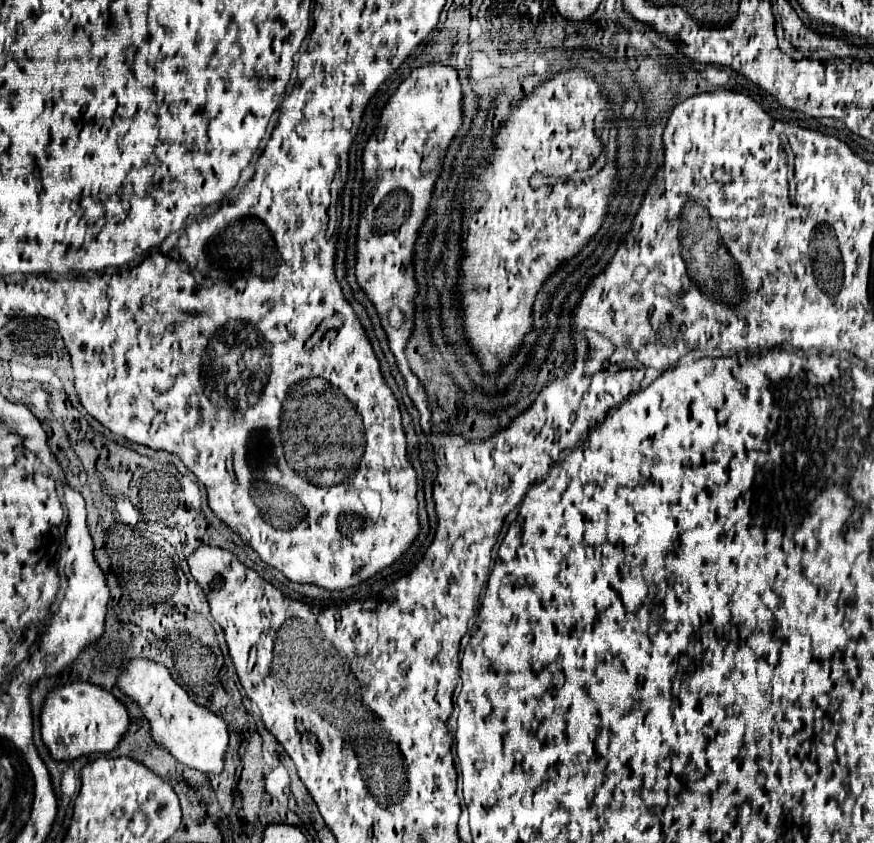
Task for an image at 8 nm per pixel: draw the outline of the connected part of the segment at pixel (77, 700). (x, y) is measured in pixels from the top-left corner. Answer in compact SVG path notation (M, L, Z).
M67 681L53 687L45 697L39 719L43 743L51 757L59 761L71 761L85 753L107 753L119 745L129 727L125 707L109 691L81 681Z

